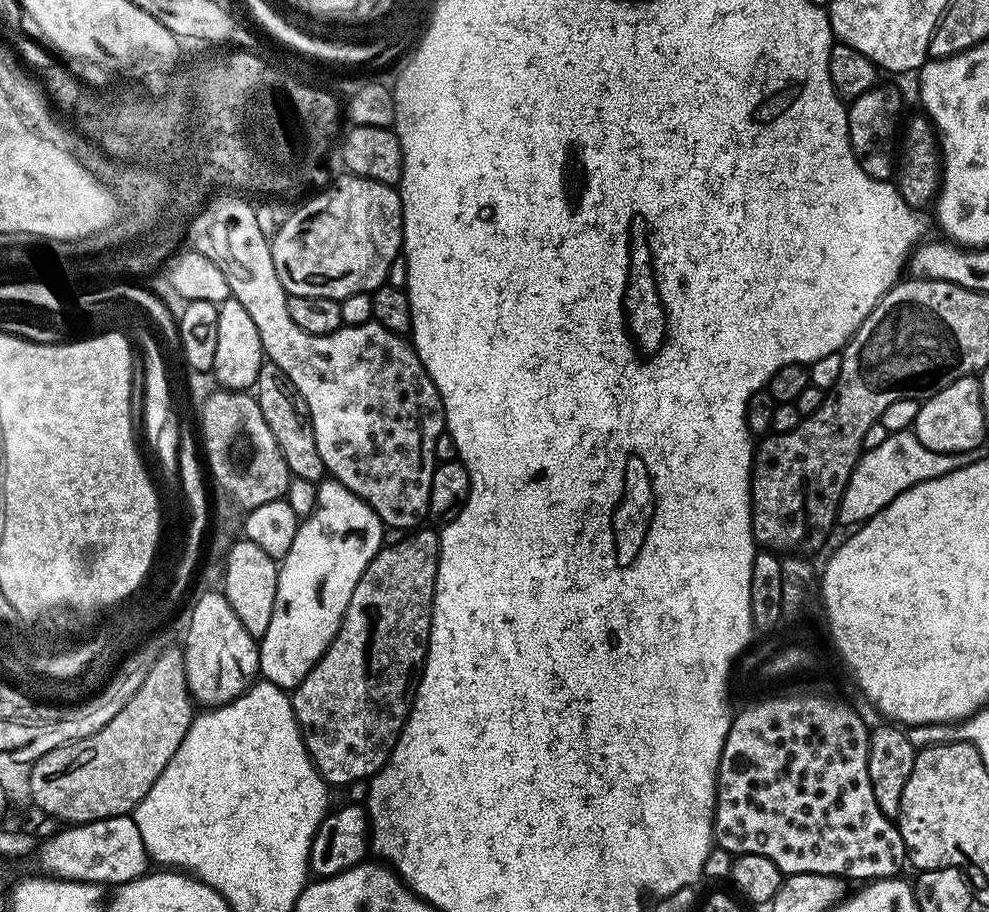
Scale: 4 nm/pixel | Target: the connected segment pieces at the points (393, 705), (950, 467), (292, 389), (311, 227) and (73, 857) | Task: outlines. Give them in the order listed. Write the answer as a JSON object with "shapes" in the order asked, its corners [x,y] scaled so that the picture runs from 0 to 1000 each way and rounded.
{"shapes":[[[[421,581],[410,592],[404,592],[401,596],[393,595],[385,600],[378,613],[370,621],[366,634],[362,634],[362,643],[358,643],[358,651],[354,651],[354,660],[348,670],[348,677],[344,683],[342,695],[336,701],[336,706],[328,715],[328,720],[323,724],[309,739],[307,747],[301,753],[294,755],[295,777],[299,784],[299,792],[303,797],[304,809],[307,811],[307,818],[311,823],[320,843],[333,861],[356,860],[359,855],[371,856],[386,844],[386,840],[394,831],[398,818],[404,808],[404,802],[408,798],[408,791],[413,787],[413,782],[408,779],[408,752],[411,752],[411,741],[417,730],[425,726],[425,719],[433,715],[433,697],[437,694],[437,657],[441,650],[441,626],[443,625],[443,612],[445,611],[445,590],[440,582],[429,583],[430,581]]],[[[925,473],[901,475],[890,489],[874,496],[866,505],[857,531],[853,534],[845,569],[850,576],[853,573],[869,577],[882,566],[887,566],[896,555],[900,555],[900,550],[904,550],[908,542],[920,537],[926,531],[963,518],[975,508],[977,504],[974,499],[940,493],[927,480]]],[[[268,397],[257,422],[257,433],[265,450],[265,458],[269,458],[269,467],[273,467],[273,476],[277,476],[277,485],[281,485],[285,502],[289,507],[292,519],[298,524],[325,527],[329,525],[326,498],[322,498],[322,485],[317,485],[317,471],[313,463],[313,454],[309,450],[309,436],[301,432],[297,419],[285,410],[280,399]]],[[[347,196],[337,201],[335,204],[321,209],[314,217],[308,218],[304,228],[299,228],[287,241],[287,247],[279,254],[279,260],[274,260],[275,282],[277,283],[277,296],[281,296],[281,305],[285,309],[288,320],[292,325],[316,325],[317,327],[338,327],[346,330],[354,322],[371,320],[373,322],[380,319],[385,311],[393,306],[395,288],[405,275],[408,261],[408,240],[406,239],[406,221],[403,209],[397,203],[387,202],[381,197],[369,196]]],[[[132,894],[112,895],[90,904],[74,904],[62,908],[65,909],[55,913],[40,930],[40,947],[50,962],[77,965],[84,969],[120,971],[151,955],[152,940]]]]}

